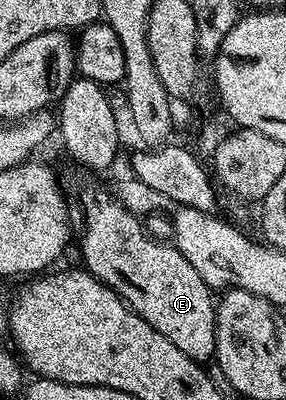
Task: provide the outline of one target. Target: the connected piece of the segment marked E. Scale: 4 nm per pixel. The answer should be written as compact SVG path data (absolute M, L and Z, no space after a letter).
M87 191L83 195L83 236L79 239L79 251L83 254L82 266L93 277L97 277L109 289L122 297L123 302L136 311L142 319L149 321L161 337L169 337L185 357L203 365L215 358L215 304L212 288L201 281L201 273L185 261L183 254L170 242L159 242L150 238L140 216L134 215L120 203L114 194L107 191Z

